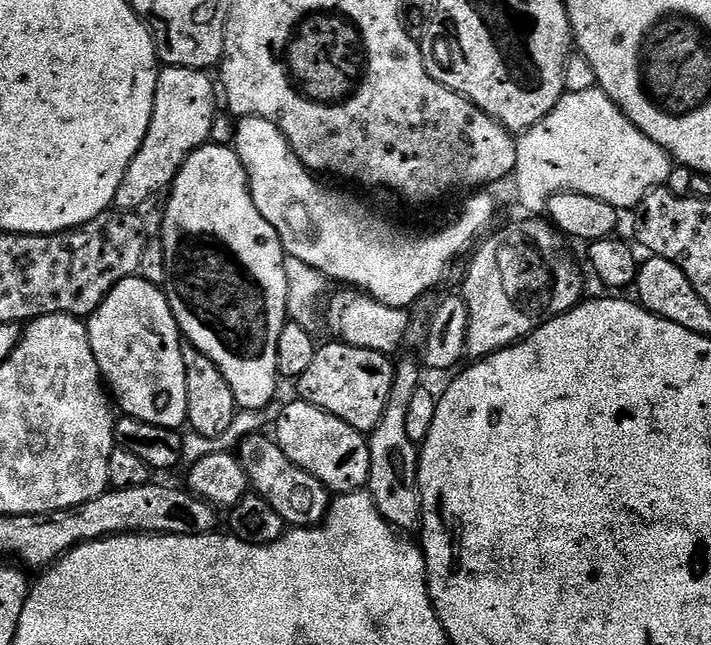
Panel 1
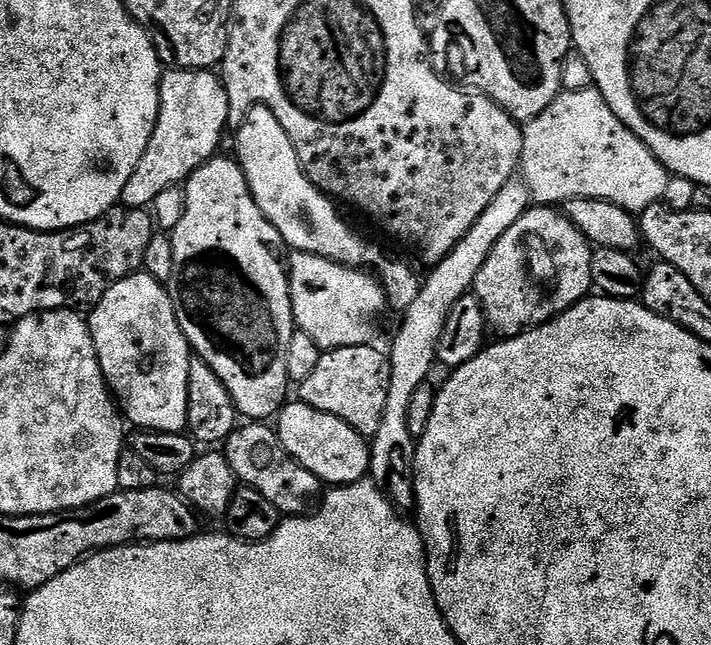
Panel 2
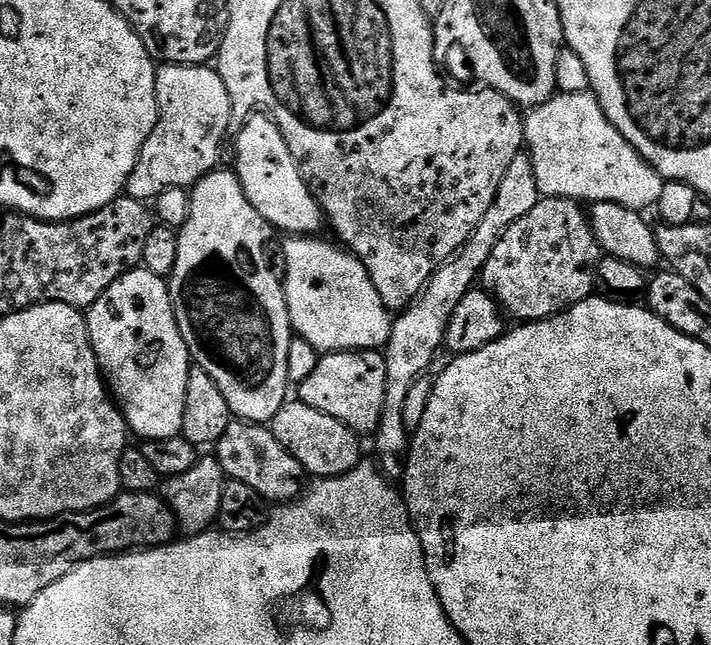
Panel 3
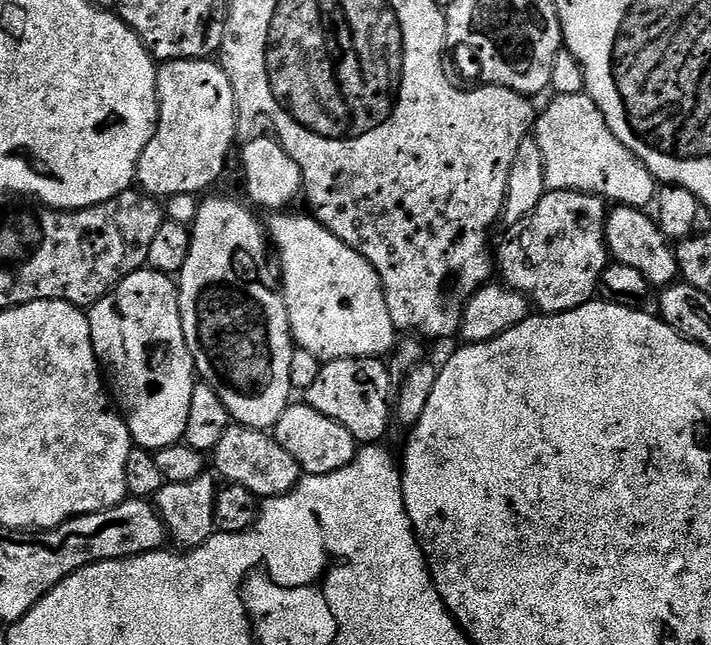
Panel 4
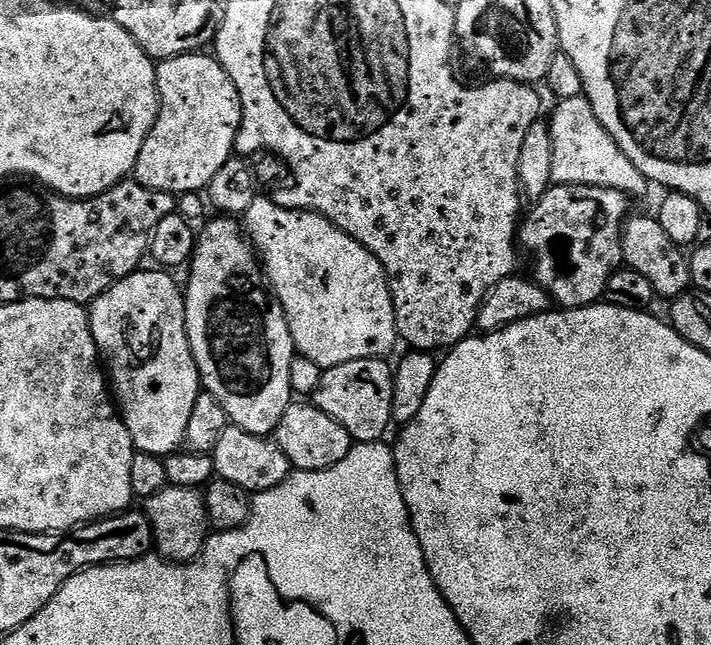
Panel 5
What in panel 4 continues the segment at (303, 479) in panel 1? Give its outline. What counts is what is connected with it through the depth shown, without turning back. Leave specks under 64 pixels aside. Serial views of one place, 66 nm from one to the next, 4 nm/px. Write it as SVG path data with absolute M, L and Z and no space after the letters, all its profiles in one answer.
M231 423L218 446L210 453L211 463L220 471L219 479L229 484L246 486L255 496L287 496L299 485L302 475L294 457L282 450L275 435L258 428L247 428L245 424Z

